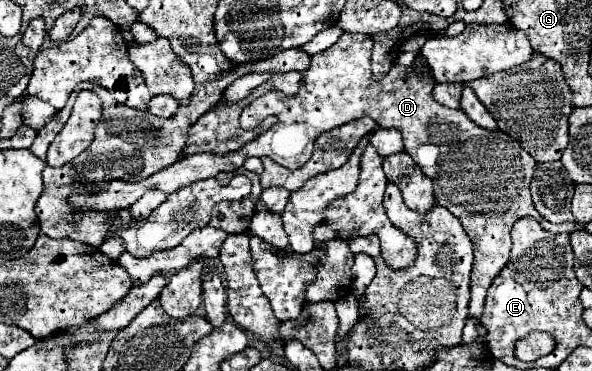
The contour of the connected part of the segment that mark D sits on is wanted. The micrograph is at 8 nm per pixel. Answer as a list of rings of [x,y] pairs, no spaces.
[[[342,34],[340,40],[328,50],[312,54],[310,66],[302,72],[300,90],[294,96],[286,96],[280,90],[270,90],[264,96],[256,98],[250,106],[246,106],[246,110],[242,110],[240,126],[246,130],[256,128],[270,114],[284,120],[278,120],[270,130],[266,130],[254,142],[242,146],[234,154],[192,154],[188,158],[180,158],[174,166],[168,166],[140,182],[110,180],[96,190],[90,190],[86,186],[84,192],[70,194],[68,204],[76,210],[98,212],[130,208],[148,190],[158,188],[166,194],[172,194],[192,182],[214,178],[218,172],[234,172],[250,156],[268,156],[274,162],[294,170],[312,156],[314,138],[320,132],[332,130],[334,126],[342,126],[362,116],[370,116],[378,122],[380,128],[396,128],[402,132],[406,152],[412,156],[416,166],[432,178],[436,202],[448,208],[462,222],[466,234],[470,236],[474,244],[474,264],[470,274],[470,316],[476,320],[478,340],[486,344],[488,332],[480,322],[484,298],[492,280],[510,262],[512,222],[522,216],[532,216],[552,234],[570,234],[576,230],[576,224],[552,224],[538,214],[530,198],[530,180],[536,168],[534,158],[526,154],[526,150],[522,150],[518,142],[514,142],[500,130],[484,130],[476,126],[462,110],[450,110],[440,106],[432,98],[436,82],[430,74],[426,60],[420,60],[420,64],[414,62],[410,66],[394,64],[382,80],[374,80],[370,62],[372,46],[374,40],[370,36]]]

